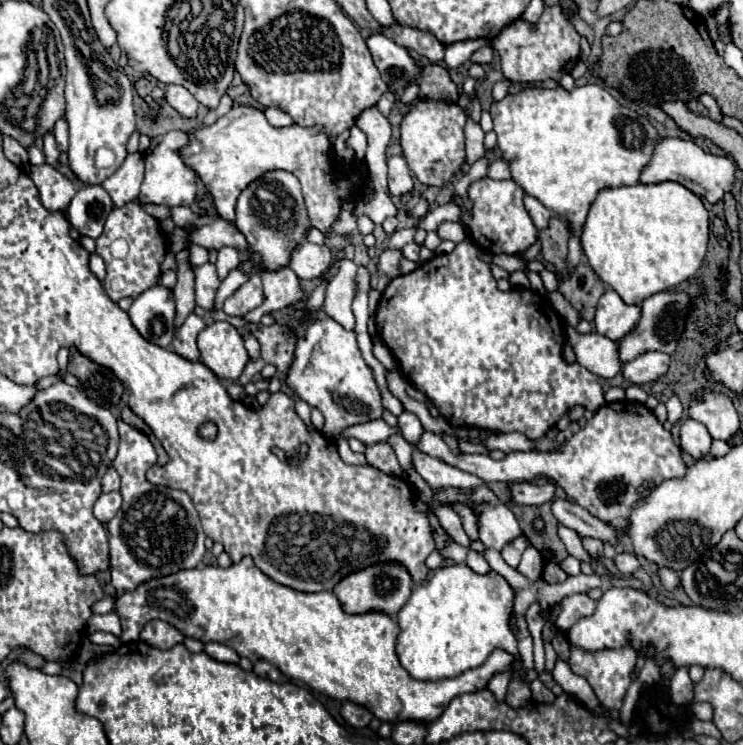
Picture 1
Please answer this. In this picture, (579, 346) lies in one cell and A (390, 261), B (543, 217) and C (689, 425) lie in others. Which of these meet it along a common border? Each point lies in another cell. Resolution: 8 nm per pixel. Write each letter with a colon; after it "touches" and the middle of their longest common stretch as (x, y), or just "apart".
A: apart
B: apart
C: apart

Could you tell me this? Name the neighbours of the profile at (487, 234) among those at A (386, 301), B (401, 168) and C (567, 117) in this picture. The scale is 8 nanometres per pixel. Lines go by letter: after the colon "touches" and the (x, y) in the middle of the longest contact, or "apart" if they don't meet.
A: touches (473, 241)
B: apart
C: touches (518, 185)

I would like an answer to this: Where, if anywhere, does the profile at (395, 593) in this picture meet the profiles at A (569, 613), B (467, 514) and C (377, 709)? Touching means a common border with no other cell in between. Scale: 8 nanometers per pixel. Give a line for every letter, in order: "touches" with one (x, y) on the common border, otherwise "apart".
A: apart
B: apart
C: touches (359, 613)

